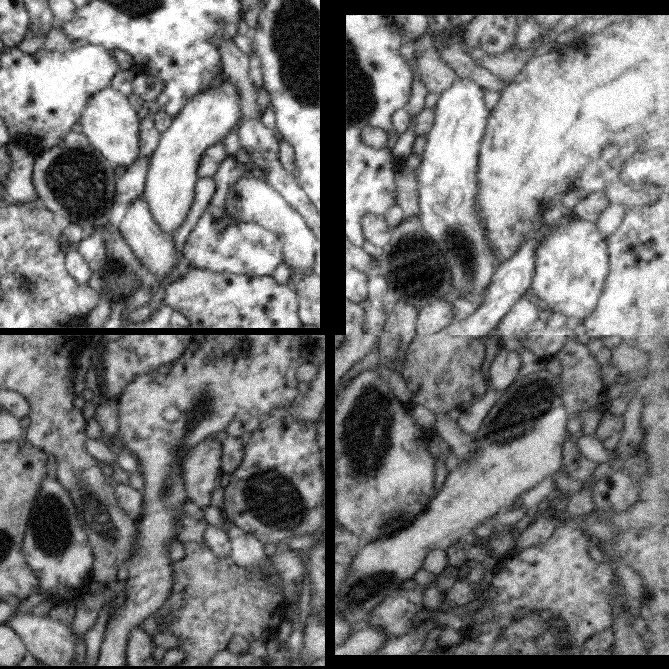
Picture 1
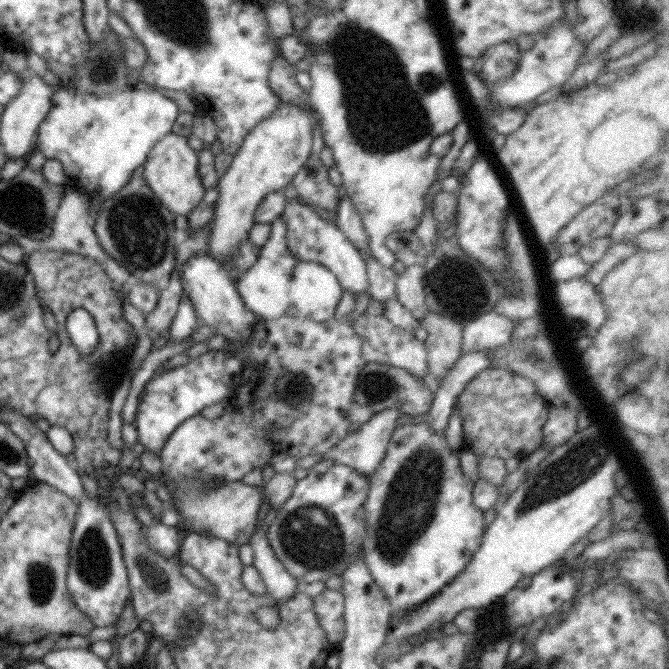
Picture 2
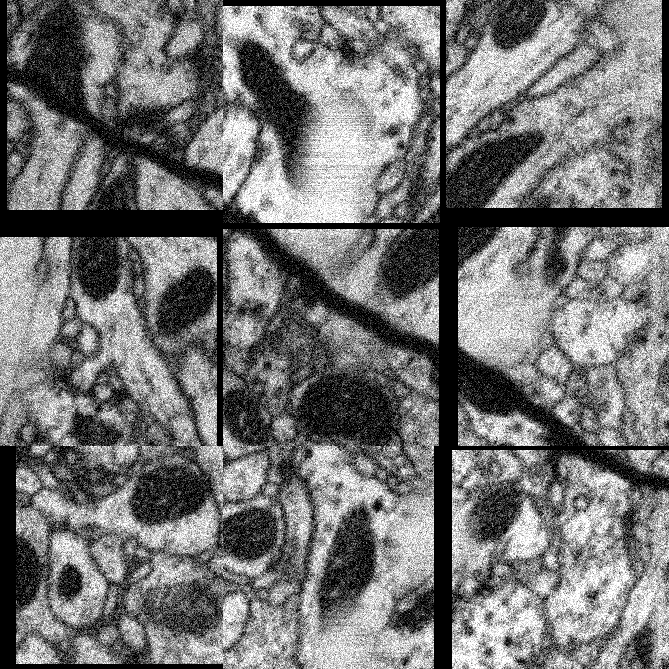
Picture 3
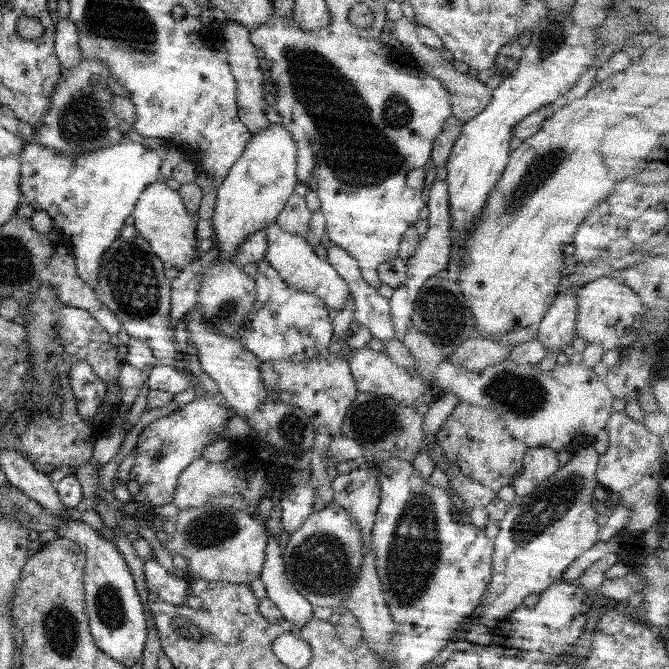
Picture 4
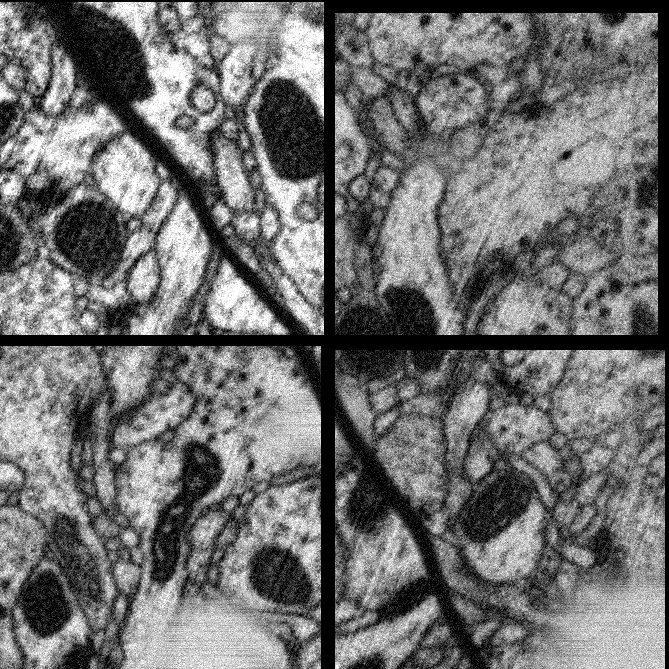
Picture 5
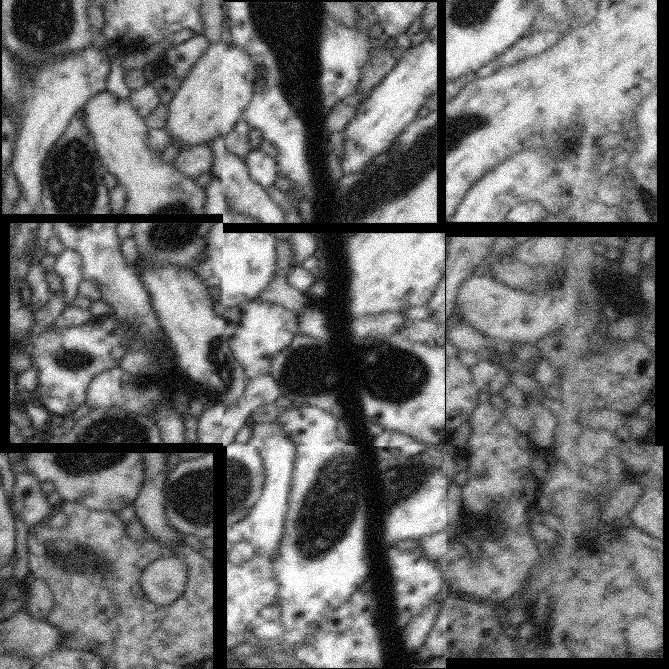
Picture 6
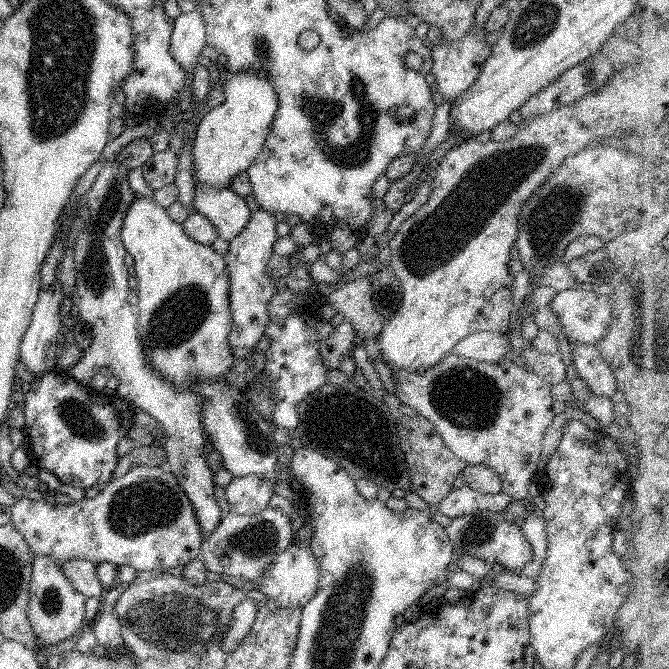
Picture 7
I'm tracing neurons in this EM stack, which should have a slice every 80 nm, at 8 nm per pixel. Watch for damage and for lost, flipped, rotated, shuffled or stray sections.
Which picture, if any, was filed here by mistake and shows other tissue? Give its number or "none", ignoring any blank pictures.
none

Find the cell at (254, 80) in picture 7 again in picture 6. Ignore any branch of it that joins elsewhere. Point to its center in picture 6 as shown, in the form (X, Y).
(216, 92)

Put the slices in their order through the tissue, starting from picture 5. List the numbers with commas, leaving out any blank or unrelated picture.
5, 1, 2, 4, 6, 3, 7

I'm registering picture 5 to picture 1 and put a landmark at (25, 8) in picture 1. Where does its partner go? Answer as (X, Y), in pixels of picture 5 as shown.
(50, 59)

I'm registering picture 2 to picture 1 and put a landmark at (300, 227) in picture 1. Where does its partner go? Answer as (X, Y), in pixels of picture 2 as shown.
(360, 271)

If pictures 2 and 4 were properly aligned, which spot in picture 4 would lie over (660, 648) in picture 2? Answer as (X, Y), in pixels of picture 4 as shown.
(668, 662)

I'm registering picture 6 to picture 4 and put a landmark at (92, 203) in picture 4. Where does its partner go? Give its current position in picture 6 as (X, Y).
(39, 95)

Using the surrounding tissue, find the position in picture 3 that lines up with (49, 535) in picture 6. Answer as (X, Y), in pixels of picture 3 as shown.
(140, 584)

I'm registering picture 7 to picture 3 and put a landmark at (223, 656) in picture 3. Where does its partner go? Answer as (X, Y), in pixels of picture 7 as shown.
(231, 663)

